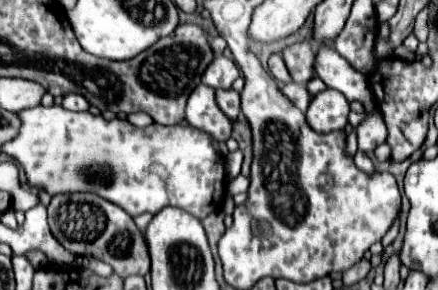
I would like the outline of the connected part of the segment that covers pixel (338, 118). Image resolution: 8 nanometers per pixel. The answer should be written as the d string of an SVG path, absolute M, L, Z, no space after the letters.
M326 89L312 97L306 121L316 133L330 133L336 129L344 129L350 115L350 103L334 89Z

